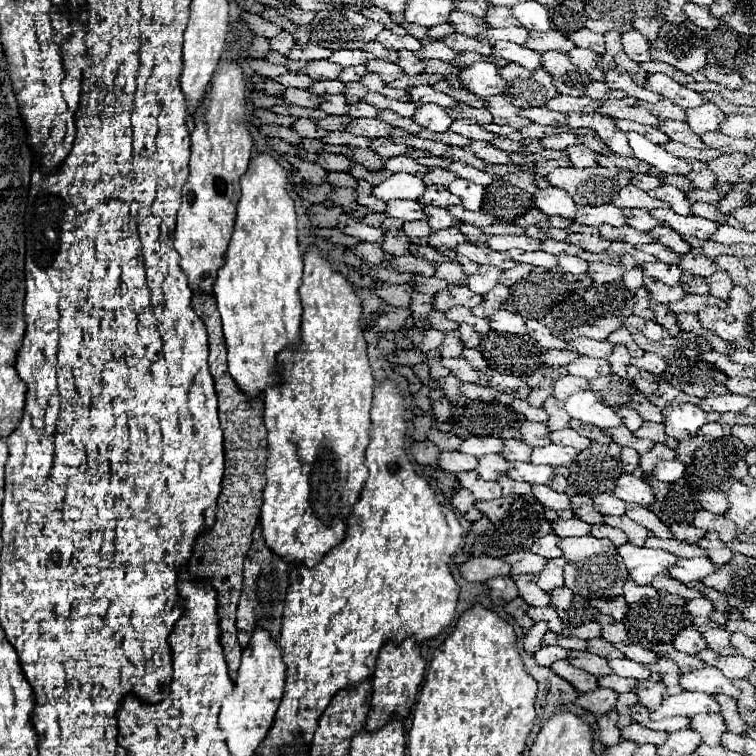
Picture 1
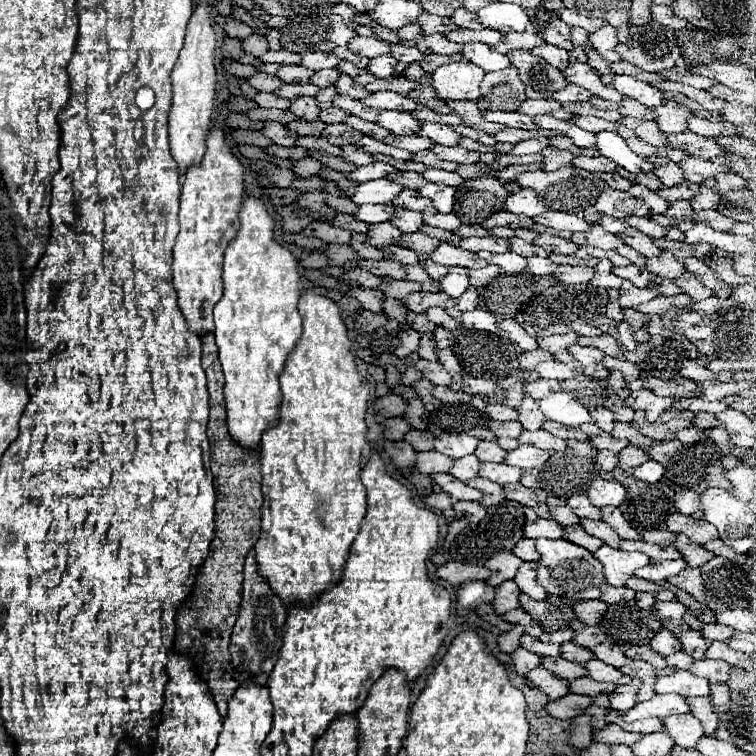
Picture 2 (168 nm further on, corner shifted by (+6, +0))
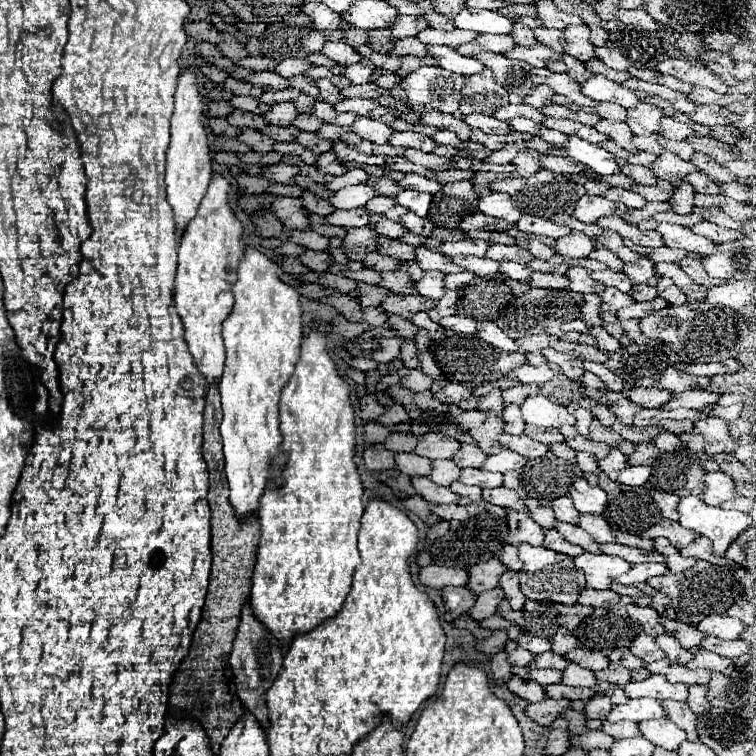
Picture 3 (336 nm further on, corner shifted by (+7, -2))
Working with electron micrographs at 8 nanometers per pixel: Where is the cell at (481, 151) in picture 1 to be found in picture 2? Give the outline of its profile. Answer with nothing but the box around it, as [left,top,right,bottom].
[431,146,479,164]

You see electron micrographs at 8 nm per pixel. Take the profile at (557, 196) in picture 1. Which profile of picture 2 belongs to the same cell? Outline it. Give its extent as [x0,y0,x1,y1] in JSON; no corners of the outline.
[505,188,547,218]

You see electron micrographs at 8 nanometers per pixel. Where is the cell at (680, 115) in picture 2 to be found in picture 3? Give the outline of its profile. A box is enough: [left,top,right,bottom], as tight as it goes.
[626,102,664,136]

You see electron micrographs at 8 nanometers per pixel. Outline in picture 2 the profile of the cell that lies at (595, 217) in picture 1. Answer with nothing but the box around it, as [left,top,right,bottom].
[539,210,593,232]

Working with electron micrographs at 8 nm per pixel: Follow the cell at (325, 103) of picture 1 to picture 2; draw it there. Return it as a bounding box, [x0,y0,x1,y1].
[289,98,319,120]

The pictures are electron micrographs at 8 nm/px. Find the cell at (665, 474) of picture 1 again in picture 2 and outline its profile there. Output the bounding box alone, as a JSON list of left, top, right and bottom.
[633,460,665,482]

